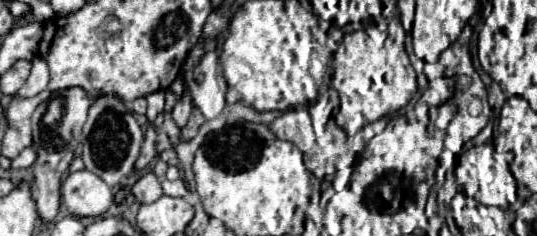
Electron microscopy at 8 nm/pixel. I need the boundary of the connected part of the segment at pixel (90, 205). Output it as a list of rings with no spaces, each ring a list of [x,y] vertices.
[[[71,172],[61,186],[61,200],[73,216],[101,216],[109,210],[111,188],[93,172]]]

